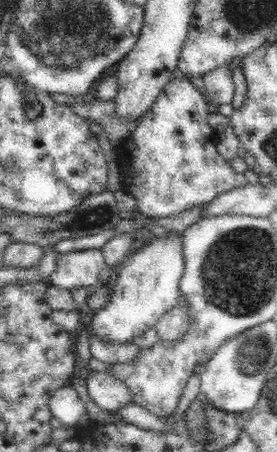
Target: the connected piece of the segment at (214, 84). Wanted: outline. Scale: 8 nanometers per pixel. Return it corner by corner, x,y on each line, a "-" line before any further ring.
222,63
218,68
207,71
202,77
205,93
211,103
216,106
232,103
235,87
233,86
230,63

